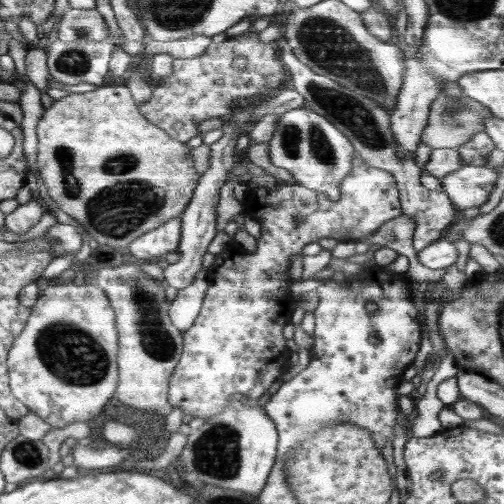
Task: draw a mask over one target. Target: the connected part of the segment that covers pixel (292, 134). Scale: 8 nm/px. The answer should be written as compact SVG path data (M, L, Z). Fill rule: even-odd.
M306 106L288 109L278 121L268 144L269 162L291 174L294 182L321 194L326 194L336 202L340 197L340 181L353 168L351 161L356 156L350 142L331 122L312 112Z

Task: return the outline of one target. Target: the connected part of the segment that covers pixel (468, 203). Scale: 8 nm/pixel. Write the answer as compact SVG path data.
M468 164L442 178L443 192L460 212L469 208L478 209L489 200L492 190L496 188L499 173L498 169Z

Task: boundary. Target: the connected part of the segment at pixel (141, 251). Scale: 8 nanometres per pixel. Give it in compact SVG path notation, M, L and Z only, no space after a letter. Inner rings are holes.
M178 215L132 241L124 252L130 252L136 258L142 258L146 262L156 261L161 259L162 255L176 251L180 238L181 215Z

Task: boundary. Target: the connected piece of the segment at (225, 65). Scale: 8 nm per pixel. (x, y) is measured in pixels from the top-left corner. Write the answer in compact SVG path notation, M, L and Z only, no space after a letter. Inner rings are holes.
M251 30L240 36L227 38L218 44L211 42L206 52L200 56L173 59L172 74L164 76L162 84L153 87L150 100L139 106L139 110L173 140L187 144L188 140L196 136L198 122L228 115L239 108L234 104L235 98L252 101L252 97L282 90L286 68L285 64L276 58L275 47L272 42L262 42L258 34ZM237 56L246 58L245 68L233 66L233 60Z

